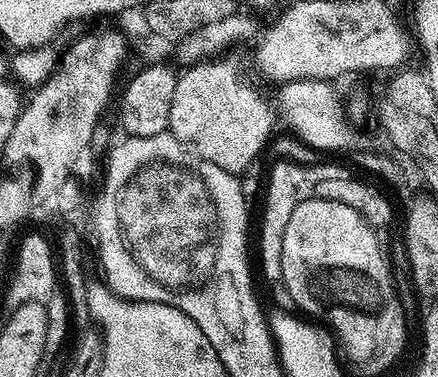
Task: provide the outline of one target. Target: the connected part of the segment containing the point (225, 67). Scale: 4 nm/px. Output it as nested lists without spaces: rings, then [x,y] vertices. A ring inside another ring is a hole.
[[[213,58],[203,64],[185,67],[177,75],[174,102],[170,102],[168,131],[181,144],[194,150],[205,165],[220,166],[230,173],[242,174],[263,148],[265,151],[273,135],[274,108],[240,77],[238,69],[224,62]]]

